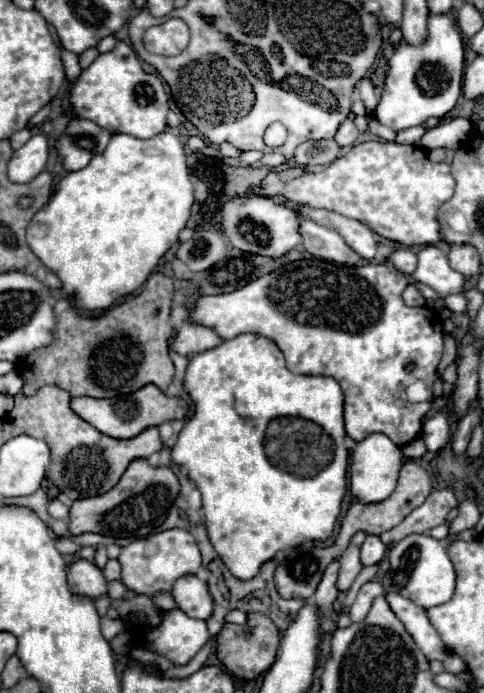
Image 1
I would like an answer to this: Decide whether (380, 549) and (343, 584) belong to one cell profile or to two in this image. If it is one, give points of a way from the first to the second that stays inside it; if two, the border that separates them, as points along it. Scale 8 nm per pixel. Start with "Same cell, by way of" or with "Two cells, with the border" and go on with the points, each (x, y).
Two cells, with the border (363, 567), (362, 561), (360, 560), (360, 548), (361, 545), (364, 543), (364, 540), (366, 539), (367, 535)

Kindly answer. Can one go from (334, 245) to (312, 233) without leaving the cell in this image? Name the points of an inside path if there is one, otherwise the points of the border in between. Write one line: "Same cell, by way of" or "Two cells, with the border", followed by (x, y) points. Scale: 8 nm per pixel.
Same cell, by way of (324, 236)

